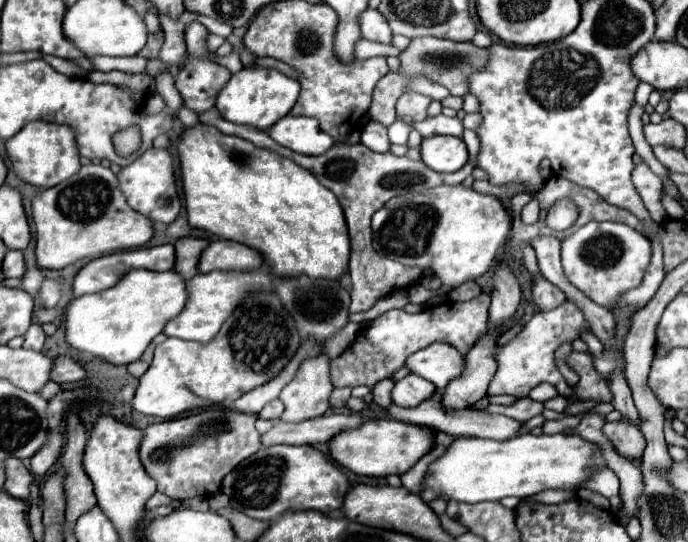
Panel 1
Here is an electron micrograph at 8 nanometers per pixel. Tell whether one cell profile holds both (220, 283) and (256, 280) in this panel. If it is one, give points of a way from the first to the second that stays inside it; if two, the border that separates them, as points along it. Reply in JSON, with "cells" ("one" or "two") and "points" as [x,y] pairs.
{"cells":"one","points":[[238,285]]}

